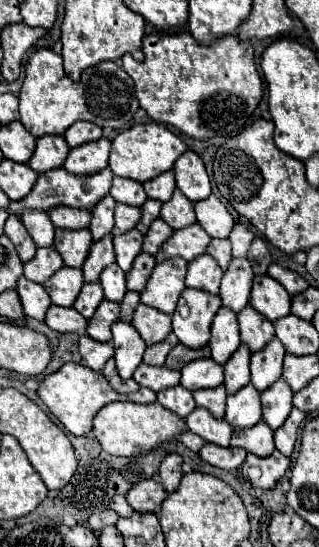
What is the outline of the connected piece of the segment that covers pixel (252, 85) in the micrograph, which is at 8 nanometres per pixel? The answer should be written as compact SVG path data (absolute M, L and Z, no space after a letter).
M171 32L171 34L151 34L143 38L145 60L135 62L131 54L121 58L125 72L135 82L135 92L139 94L139 104L145 108L149 118L159 124L171 126L185 136L207 140L215 136L235 136L245 126L257 104L263 96L263 82L255 66L253 46L249 42L241 42L237 36L223 36L211 46L197 44L189 32Z

